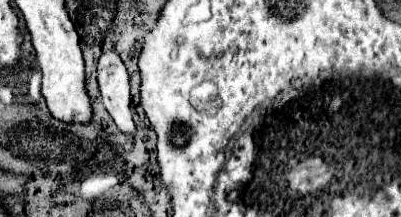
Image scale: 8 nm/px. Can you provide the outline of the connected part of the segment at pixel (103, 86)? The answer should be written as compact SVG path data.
M117 52L101 54L97 62L97 82L101 100L107 112L113 116L117 128L121 132L135 132L135 124L131 118L131 96L129 96L129 76L123 60Z

